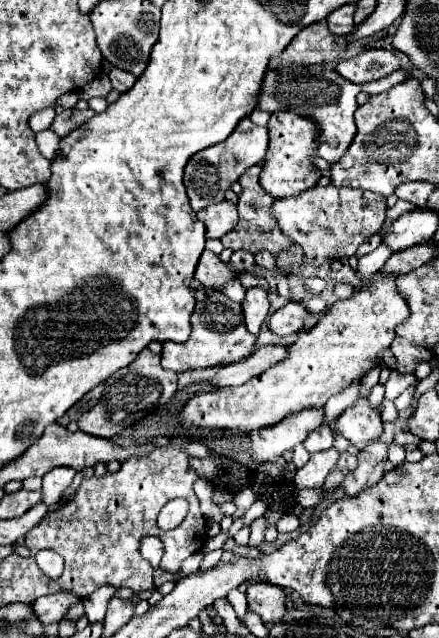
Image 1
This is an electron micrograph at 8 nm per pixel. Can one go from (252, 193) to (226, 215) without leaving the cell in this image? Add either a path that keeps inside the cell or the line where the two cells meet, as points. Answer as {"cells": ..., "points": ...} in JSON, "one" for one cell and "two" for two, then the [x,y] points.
{"cells":"two","points":[[221,240],[227,233],[229,233],[229,231],[232,231],[237,226],[238,210],[236,205]]}

